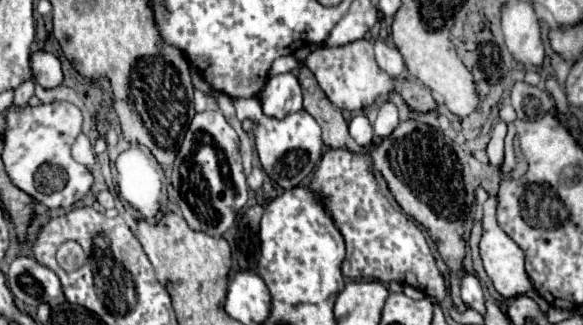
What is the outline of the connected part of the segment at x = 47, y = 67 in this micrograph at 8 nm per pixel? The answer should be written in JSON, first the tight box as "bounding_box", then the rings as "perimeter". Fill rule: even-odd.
{"bounding_box":[30,52,64,90],"perimeter":[[[36,52],[36,54],[32,54],[30,68],[32,68],[34,80],[42,88],[46,88],[46,90],[48,88],[56,88],[56,86],[60,86],[64,82],[60,60],[54,54],[48,54],[48,52]]]}

